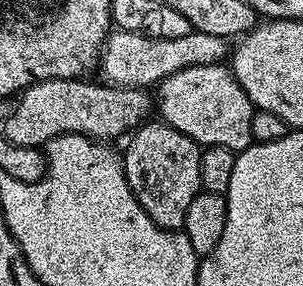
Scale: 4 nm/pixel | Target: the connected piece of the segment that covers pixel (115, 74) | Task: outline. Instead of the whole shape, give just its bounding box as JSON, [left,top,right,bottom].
[99,30,231,89]

